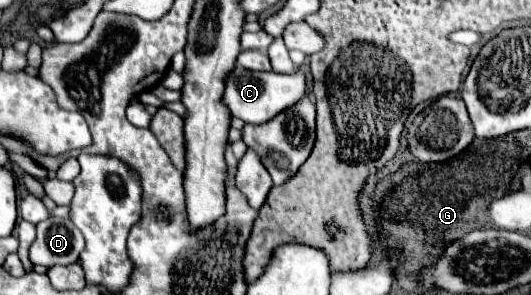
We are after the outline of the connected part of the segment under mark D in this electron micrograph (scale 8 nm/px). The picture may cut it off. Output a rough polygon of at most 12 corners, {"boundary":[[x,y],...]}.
{"boundary":[[51,215],[37,223],[33,265],[79,261],[85,239]]}

